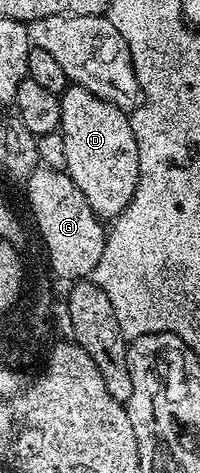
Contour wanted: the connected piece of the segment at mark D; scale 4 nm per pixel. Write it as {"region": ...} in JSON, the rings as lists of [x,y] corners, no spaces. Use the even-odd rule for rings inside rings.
{"region":[[[70,86],[60,93],[63,146],[67,150],[65,171],[83,190],[91,210],[102,221],[112,221],[129,205],[139,182],[139,146],[126,109],[115,106],[91,90]]]}

